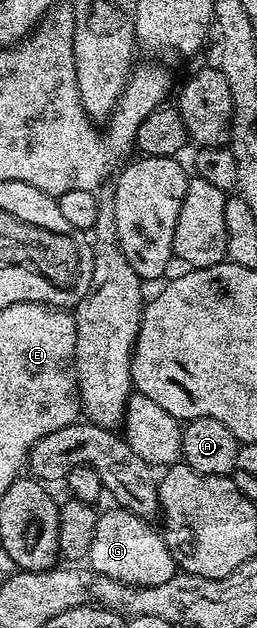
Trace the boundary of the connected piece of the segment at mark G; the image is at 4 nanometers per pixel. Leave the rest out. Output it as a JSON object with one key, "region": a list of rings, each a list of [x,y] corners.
{"region":[[[111,506],[108,512],[99,512],[97,530],[93,534],[93,546],[89,557],[90,571],[108,576],[117,582],[131,584],[135,588],[161,586],[177,574],[173,554],[163,540],[162,531],[144,517],[133,514],[127,508]]]}

